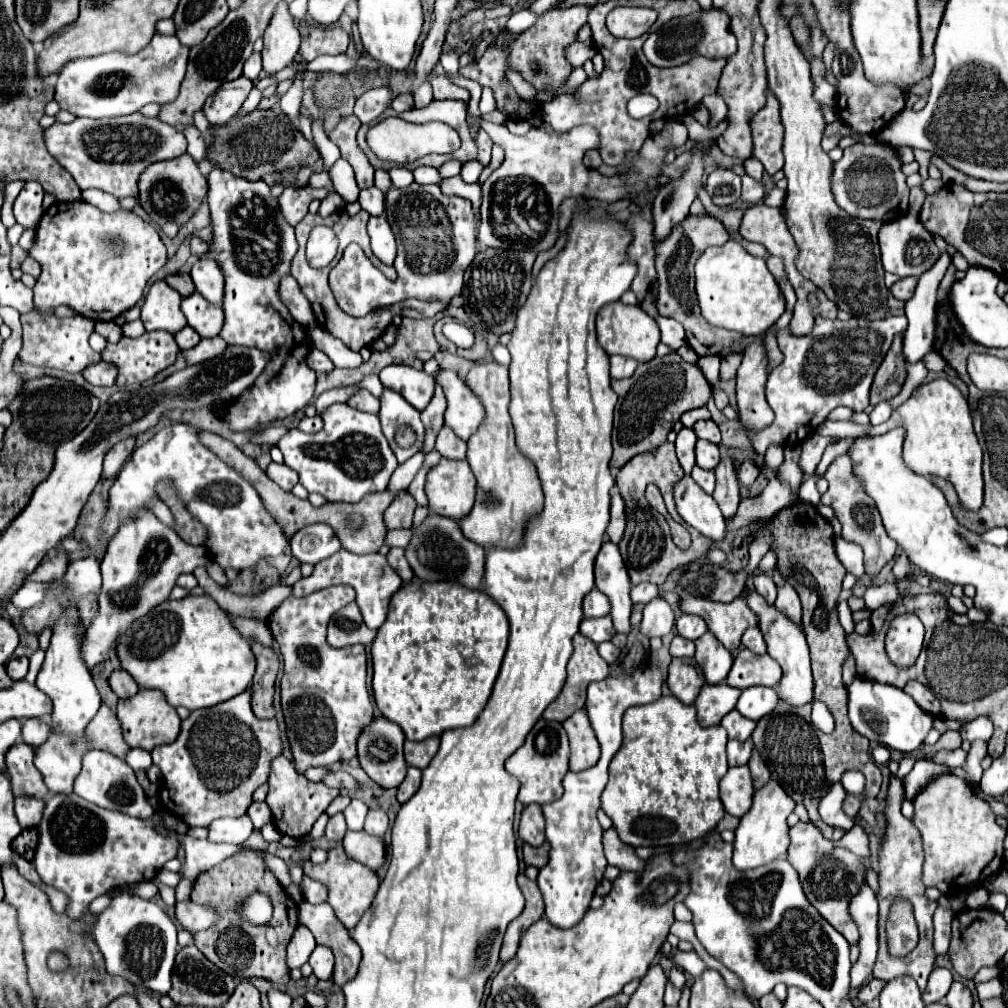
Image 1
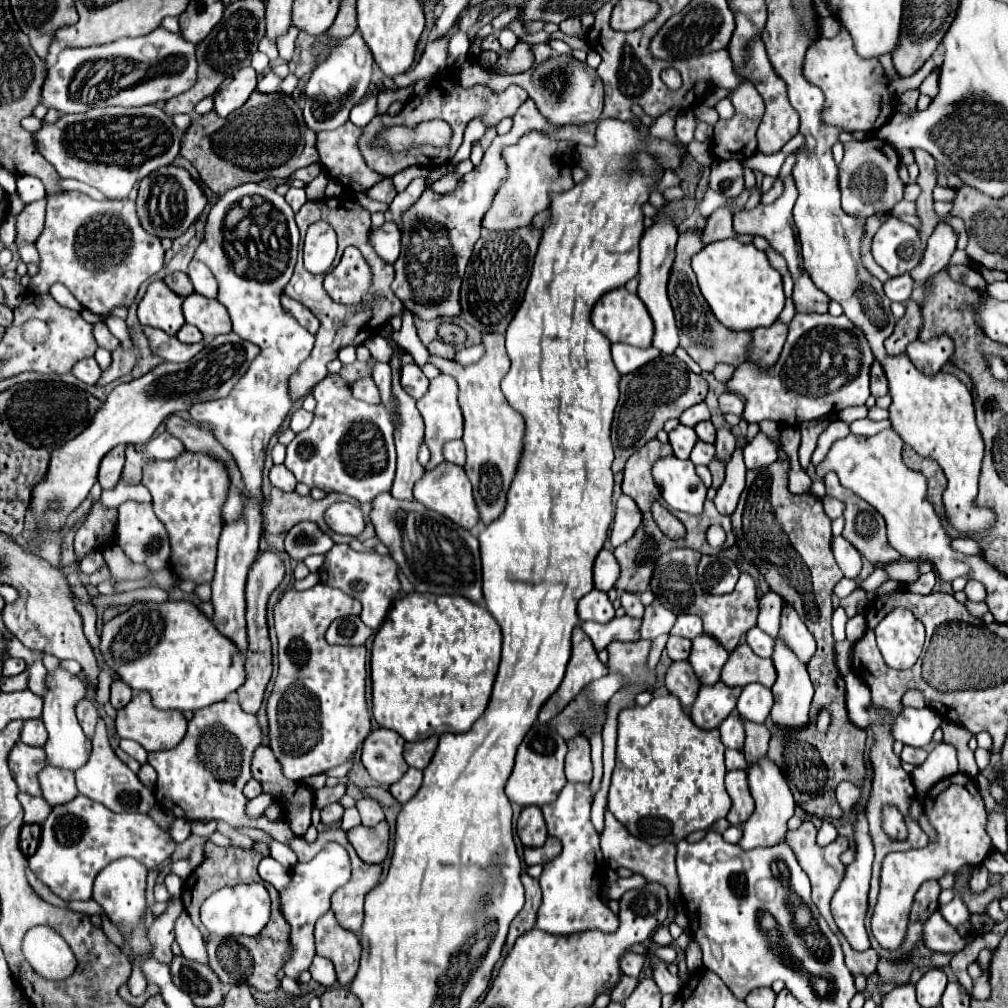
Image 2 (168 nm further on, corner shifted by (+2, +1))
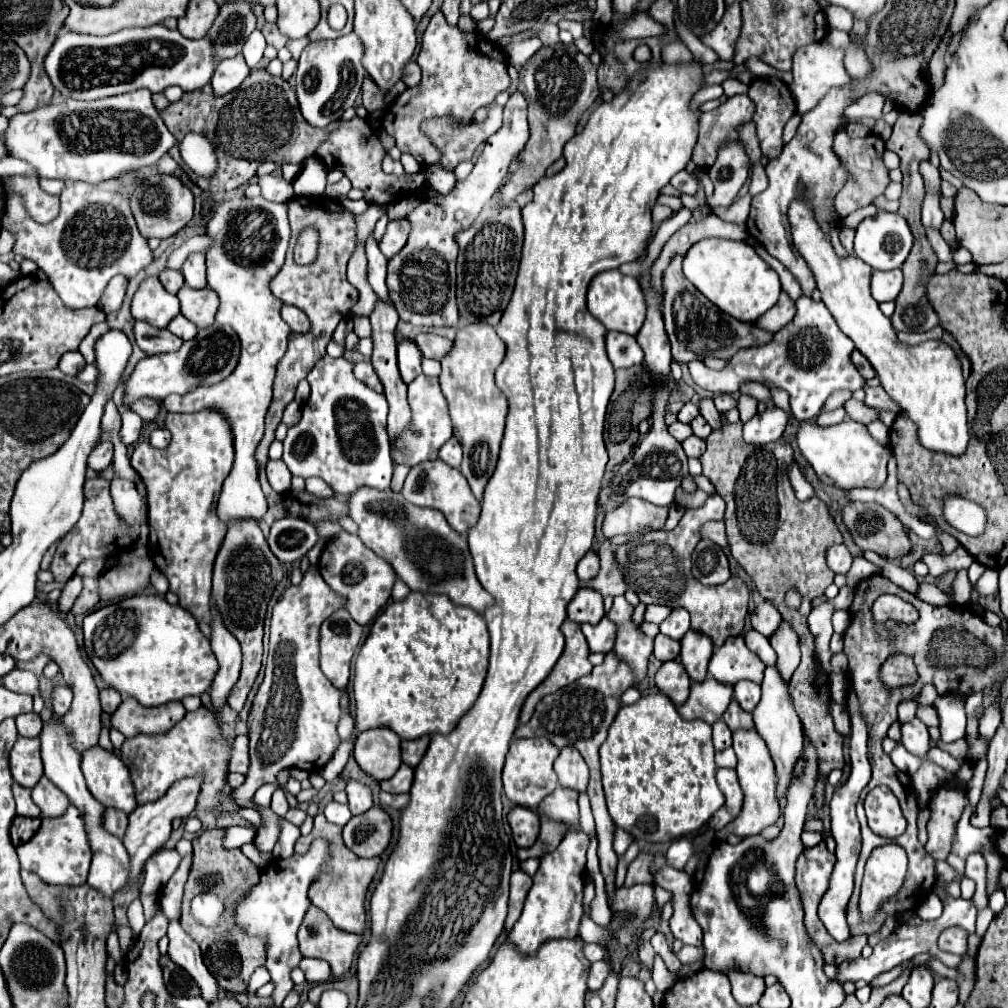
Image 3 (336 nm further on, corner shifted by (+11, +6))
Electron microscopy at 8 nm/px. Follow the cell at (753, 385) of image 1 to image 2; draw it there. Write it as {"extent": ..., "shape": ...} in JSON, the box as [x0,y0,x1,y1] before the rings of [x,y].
{"extent":[748,320,788,370],"shape":[[[776,320],[768,328],[756,328],[752,332],[752,346],[748,360],[762,370],[770,368],[772,364],[776,364],[780,356],[786,336],[788,336],[788,324],[784,324],[782,320]]]}

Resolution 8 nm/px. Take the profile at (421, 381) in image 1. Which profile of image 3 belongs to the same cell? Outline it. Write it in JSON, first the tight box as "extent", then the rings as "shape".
{"extent":[397,341,421,383],"shape":[[[401,341],[397,353],[399,353],[401,379],[405,383],[411,383],[417,375],[421,375],[421,351],[413,341]]]}

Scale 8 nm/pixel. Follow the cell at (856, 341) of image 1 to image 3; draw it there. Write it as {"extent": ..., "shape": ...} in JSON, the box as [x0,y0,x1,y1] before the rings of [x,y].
{"extent":[689,297,865,421],"shape":[[[799,297],[795,307],[797,313],[793,321],[785,325],[771,343],[741,349],[725,369],[711,371],[701,361],[691,361],[689,371],[693,381],[711,393],[737,393],[741,385],[749,381],[783,389],[789,393],[789,403],[797,421],[815,419],[833,391],[847,389],[853,393],[863,389],[865,379],[859,375],[851,361],[855,343],[839,329],[827,307],[823,303],[815,303],[811,297]]]}

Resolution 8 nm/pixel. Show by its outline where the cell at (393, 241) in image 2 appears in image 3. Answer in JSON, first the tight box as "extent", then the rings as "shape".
{"extent":[379,219,409,259],"shape":[[[395,219],[395,221],[389,221],[387,225],[387,231],[383,235],[383,239],[379,241],[379,249],[381,253],[391,259],[395,253],[401,251],[401,247],[405,245],[407,241],[407,235],[409,235],[409,221],[405,219]]]}

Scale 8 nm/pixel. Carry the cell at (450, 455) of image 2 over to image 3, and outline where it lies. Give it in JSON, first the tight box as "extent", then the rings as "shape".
{"extent":[439,437,461,467],"shape":[[[451,437],[439,451],[439,459],[443,459],[447,465],[451,467],[459,467],[461,465],[461,445],[455,437]]]}

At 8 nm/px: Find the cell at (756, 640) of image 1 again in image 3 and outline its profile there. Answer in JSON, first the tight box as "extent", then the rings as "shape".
{"extent":[743,629,777,665],"shape":[[[751,629],[751,631],[747,631],[743,637],[745,637],[745,643],[747,643],[749,651],[753,651],[755,655],[759,655],[765,665],[773,665],[773,663],[775,663],[777,655],[775,655],[775,651],[773,651],[773,647],[769,645],[769,639],[767,639],[765,635],[761,635],[759,631]]]}

